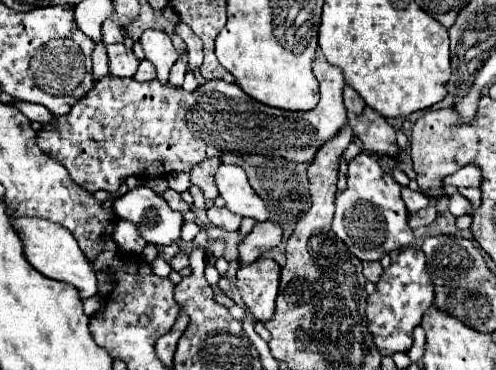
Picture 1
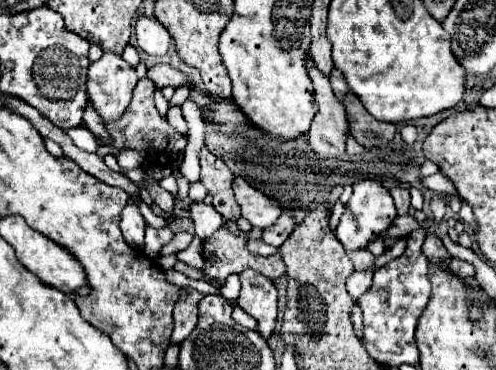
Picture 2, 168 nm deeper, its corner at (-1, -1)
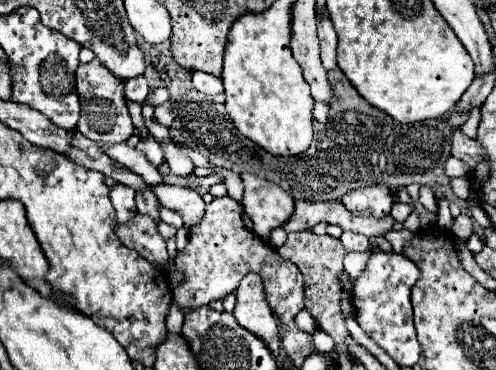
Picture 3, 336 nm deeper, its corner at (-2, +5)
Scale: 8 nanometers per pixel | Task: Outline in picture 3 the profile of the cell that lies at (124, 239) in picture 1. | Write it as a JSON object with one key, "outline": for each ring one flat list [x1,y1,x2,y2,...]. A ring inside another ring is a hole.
{"outline":[[116,184,110,188,110,200,116,210,118,222,128,222,136,214,136,202,134,202,134,190,122,184]]}

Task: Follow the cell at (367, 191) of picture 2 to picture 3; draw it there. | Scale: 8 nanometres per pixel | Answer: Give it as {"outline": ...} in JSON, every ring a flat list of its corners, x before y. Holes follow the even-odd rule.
{"outline":[[368,186,360,190,352,190,342,196,344,206,354,216,388,216,392,208,392,196,386,186]]}

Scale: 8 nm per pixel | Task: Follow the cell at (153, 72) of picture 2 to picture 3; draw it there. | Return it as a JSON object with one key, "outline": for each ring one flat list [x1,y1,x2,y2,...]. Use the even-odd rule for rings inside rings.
{"outline":[[194,72,192,74,192,84,196,90,204,92,204,94,222,94,222,78,220,76,210,76,210,74,202,74,202,72]]}

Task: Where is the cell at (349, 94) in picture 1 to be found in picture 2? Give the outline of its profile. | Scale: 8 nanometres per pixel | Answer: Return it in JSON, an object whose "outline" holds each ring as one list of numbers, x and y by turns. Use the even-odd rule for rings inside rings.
{"outline":[[333,70,333,74,331,74,331,88,333,88,333,92,335,92,335,96,343,102,343,98,345,98,345,94,347,94,347,82,345,82,345,76,339,72,339,70]]}

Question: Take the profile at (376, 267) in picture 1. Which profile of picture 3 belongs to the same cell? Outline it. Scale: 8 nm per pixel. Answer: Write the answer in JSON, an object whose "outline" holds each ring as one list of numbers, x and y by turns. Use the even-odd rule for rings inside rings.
{"outline":[[344,232,340,236,340,240,348,252,366,252,370,248,368,238,362,234,356,234,356,232]]}

